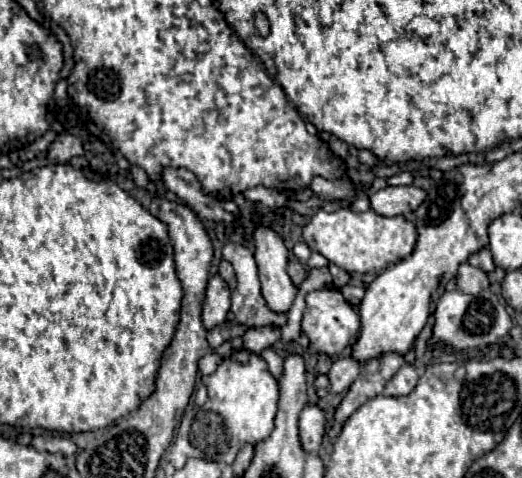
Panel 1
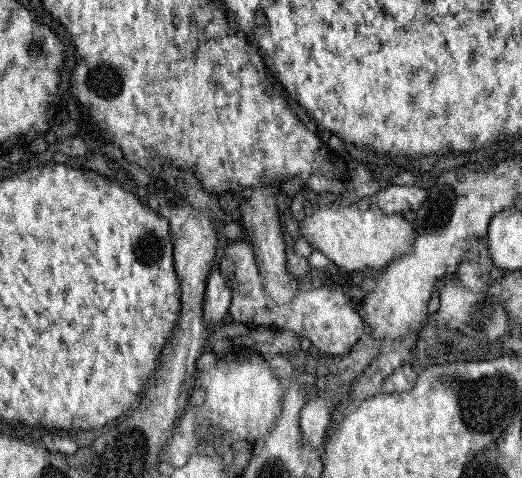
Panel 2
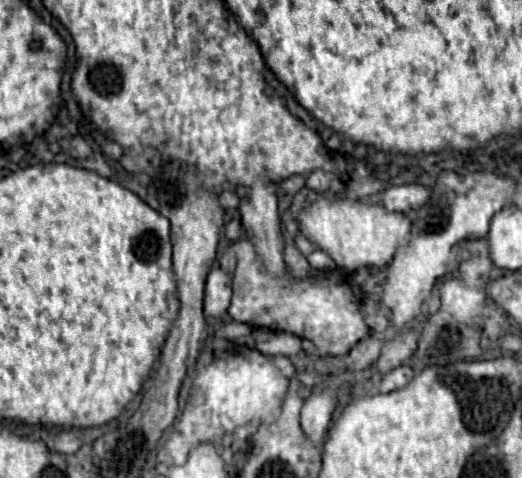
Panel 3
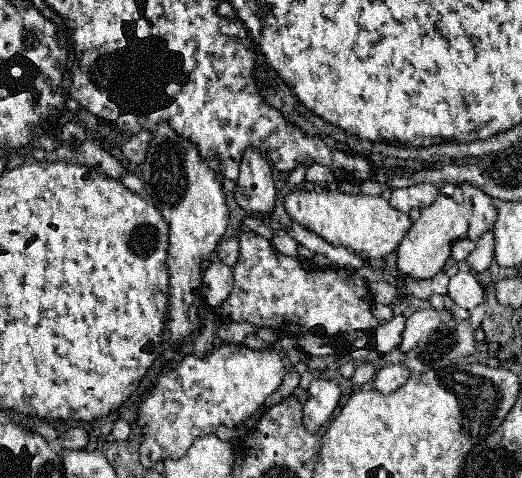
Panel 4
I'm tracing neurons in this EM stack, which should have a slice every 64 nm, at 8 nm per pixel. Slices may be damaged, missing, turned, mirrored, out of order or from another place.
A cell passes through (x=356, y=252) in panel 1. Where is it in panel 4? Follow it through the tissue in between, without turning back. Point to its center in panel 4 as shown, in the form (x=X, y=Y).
(x=368, y=225)

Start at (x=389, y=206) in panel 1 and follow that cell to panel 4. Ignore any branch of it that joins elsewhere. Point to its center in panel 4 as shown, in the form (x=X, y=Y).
(x=420, y=196)

